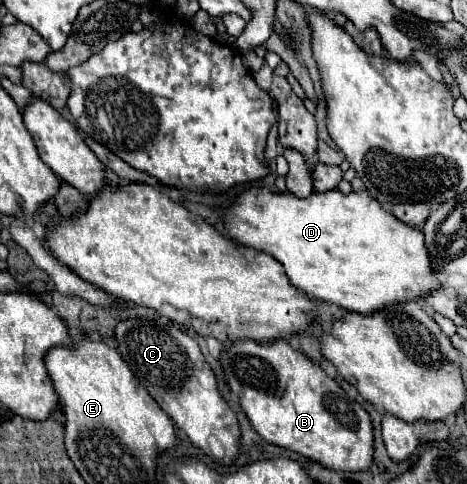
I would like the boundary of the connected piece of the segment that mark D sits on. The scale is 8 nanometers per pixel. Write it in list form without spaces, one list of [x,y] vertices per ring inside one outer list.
[[[254,187],[246,191],[232,207],[228,207],[222,219],[230,239],[276,257],[284,265],[294,287],[318,301],[334,303],[348,311],[368,315],[384,309],[384,305],[410,299],[414,301],[438,289],[438,281],[432,273],[430,251],[424,243],[424,233],[418,227],[404,225],[392,213],[384,211],[382,205],[368,193],[352,191],[346,195],[334,189],[326,193],[312,193],[310,197],[300,199],[292,193],[274,195],[266,189]]]

